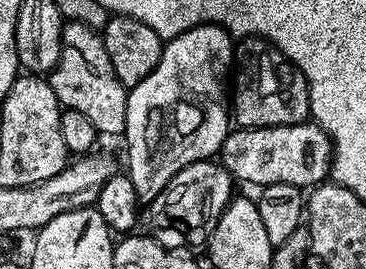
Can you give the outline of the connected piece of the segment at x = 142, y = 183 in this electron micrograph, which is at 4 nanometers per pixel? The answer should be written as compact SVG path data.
M198 25L180 37L164 44L157 67L144 81L130 86L125 107L125 140L127 169L125 175L133 183L140 202L150 203L167 190L167 184L185 167L214 158L222 150L227 134L233 128L233 113L229 108L229 74L237 49L233 38L222 25Z

